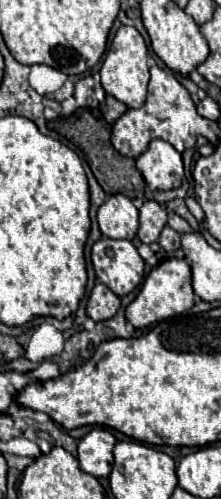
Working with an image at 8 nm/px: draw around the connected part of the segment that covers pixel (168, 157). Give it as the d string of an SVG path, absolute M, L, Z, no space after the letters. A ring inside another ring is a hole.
M153 139L145 153L137 157L137 169L145 183L155 189L177 189L183 181L181 153L163 139Z

